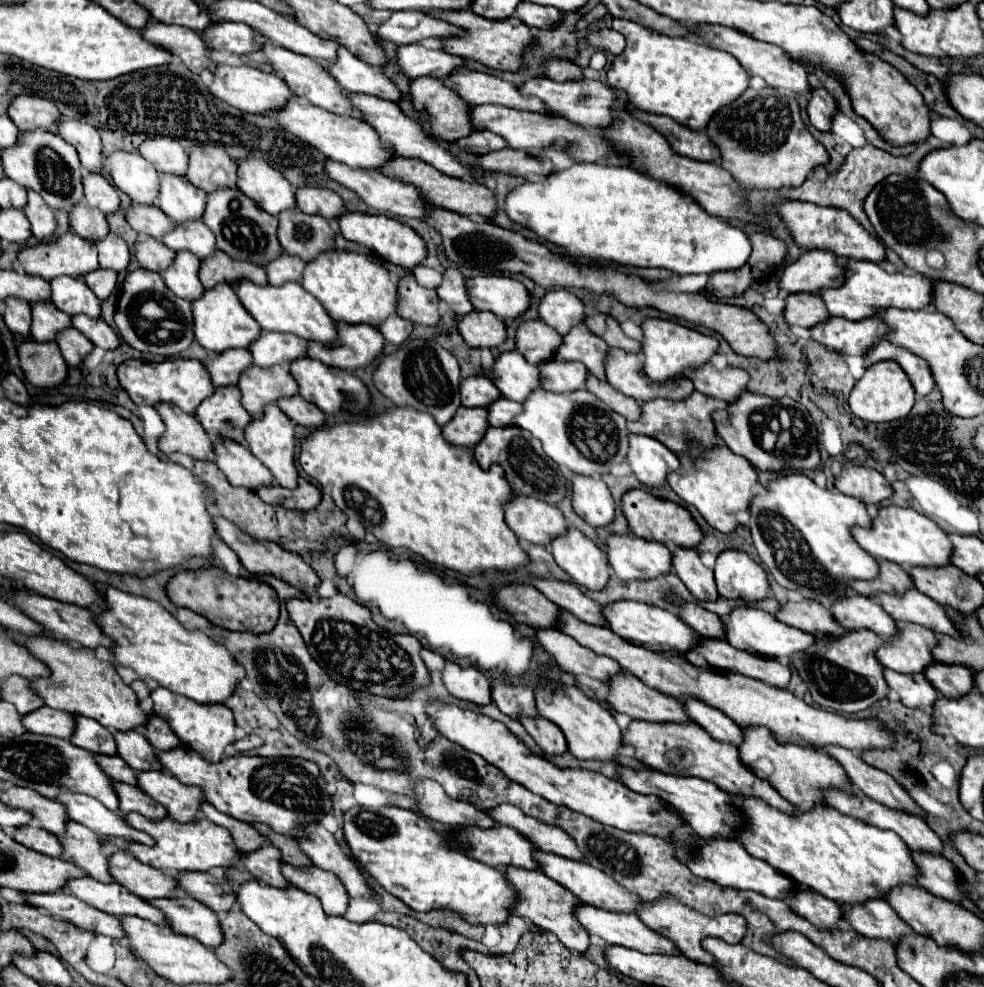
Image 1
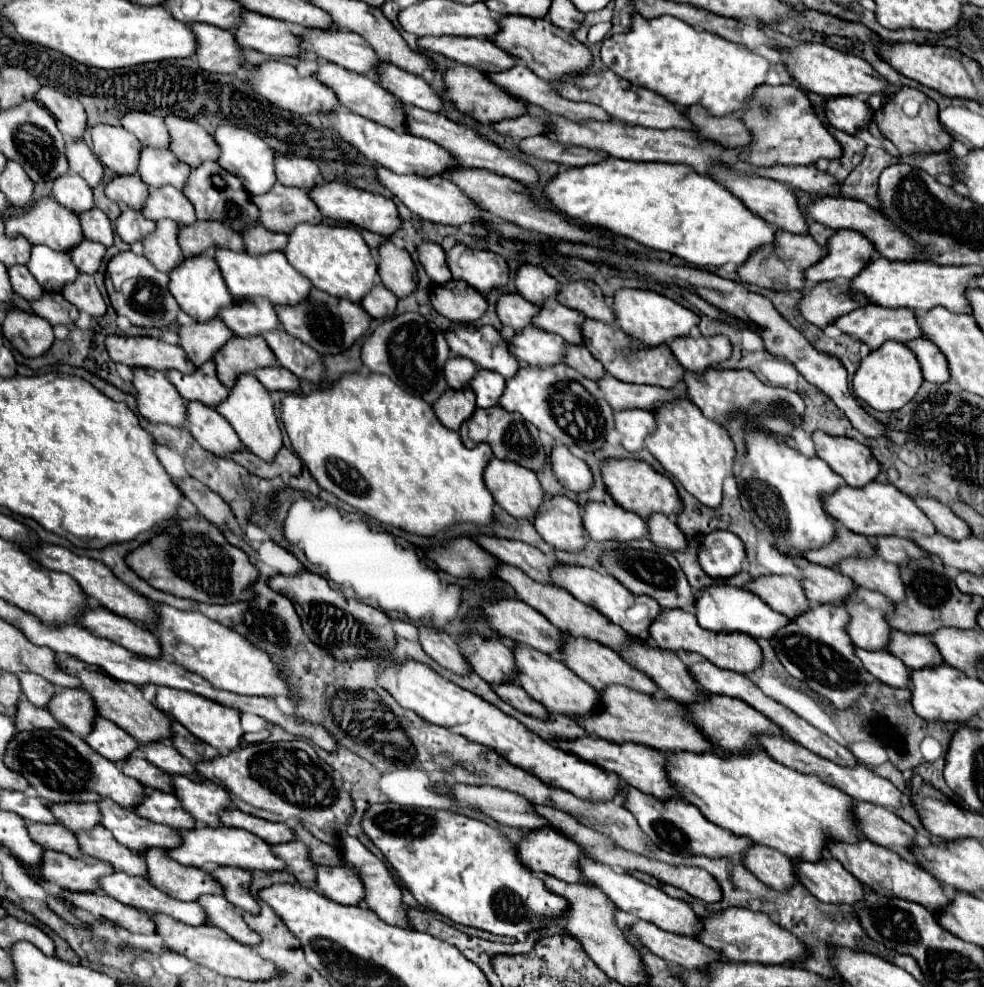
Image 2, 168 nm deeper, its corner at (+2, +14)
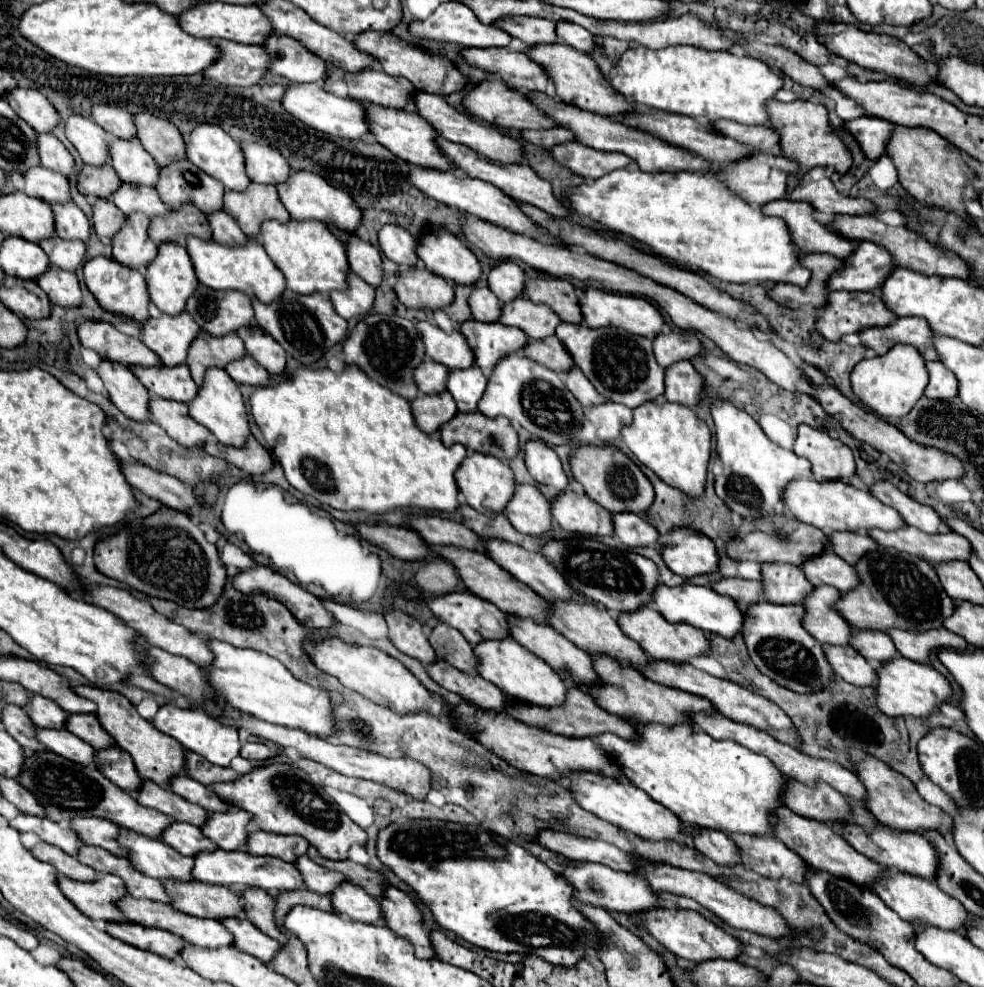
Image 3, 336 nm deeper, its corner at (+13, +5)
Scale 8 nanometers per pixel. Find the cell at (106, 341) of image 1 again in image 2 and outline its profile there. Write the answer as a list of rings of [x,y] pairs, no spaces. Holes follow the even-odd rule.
[[[80,274],[76,282],[72,282],[72,284],[68,284],[68,286],[64,288],[62,296],[64,296],[70,304],[74,304],[80,312],[90,314],[92,318],[106,314],[106,302],[104,302],[104,298],[100,296],[100,292],[98,292],[92,276]]]

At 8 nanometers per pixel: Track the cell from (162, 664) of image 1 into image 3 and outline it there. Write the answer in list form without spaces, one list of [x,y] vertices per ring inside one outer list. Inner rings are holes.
[[[215,639],[209,641],[209,647],[215,653],[215,663],[209,671],[205,671],[205,675],[211,687],[235,709],[249,713],[261,721],[269,721],[289,729],[301,729],[321,739],[327,739],[339,731],[333,717],[333,703],[325,689],[295,679],[293,673],[289,673],[289,669],[281,665],[281,661],[265,653],[239,649]]]

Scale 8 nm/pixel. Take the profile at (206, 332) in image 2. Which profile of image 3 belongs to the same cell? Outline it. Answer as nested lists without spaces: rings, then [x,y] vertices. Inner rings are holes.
[[[187,311],[179,315],[161,313],[159,317],[149,317],[141,325],[141,341],[169,367],[185,363],[189,345],[197,335],[199,325]]]

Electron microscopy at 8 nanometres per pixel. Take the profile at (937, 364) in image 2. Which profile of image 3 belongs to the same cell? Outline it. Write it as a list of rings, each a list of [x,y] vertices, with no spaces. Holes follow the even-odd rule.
[[[939,361],[927,363],[929,385],[925,389],[925,397],[929,399],[953,399],[957,397],[957,377],[949,373],[949,369]]]

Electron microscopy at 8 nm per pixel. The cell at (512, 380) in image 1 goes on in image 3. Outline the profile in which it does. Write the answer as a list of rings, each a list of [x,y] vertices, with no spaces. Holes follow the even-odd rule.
[[[419,321],[417,331],[421,333],[421,341],[425,345],[425,355],[433,361],[449,369],[465,369],[473,365],[473,353],[465,341],[465,337],[455,329],[445,333],[437,325],[429,321]]]

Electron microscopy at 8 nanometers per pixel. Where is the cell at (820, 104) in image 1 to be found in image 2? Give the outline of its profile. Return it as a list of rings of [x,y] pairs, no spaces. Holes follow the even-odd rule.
[[[842,96],[842,98],[826,98],[824,116],[828,124],[848,134],[854,134],[862,124],[870,120],[870,108],[864,98],[858,96]]]

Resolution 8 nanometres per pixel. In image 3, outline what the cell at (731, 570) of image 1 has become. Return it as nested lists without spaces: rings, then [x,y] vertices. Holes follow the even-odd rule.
[[[689,527],[669,531],[669,541],[661,547],[661,557],[673,573],[685,579],[715,571],[719,561],[713,541],[703,533],[689,535]]]

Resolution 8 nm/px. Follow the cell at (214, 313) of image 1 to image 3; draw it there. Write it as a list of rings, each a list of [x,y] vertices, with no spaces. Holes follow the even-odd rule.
[[[169,241],[159,245],[155,259],[147,265],[145,281],[147,281],[149,299],[153,301],[153,305],[157,305],[157,309],[161,309],[163,313],[169,313],[169,315],[177,315],[185,309],[185,301],[193,295],[193,291],[197,289],[197,283],[199,283],[187,249],[179,243],[169,243]]]

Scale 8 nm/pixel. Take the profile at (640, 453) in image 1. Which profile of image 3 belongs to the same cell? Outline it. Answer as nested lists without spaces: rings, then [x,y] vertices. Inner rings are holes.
[[[611,401],[585,409],[585,417],[593,425],[597,425],[597,437],[603,443],[613,443],[615,439],[619,439],[623,425],[631,423],[631,415],[633,411],[629,407]]]

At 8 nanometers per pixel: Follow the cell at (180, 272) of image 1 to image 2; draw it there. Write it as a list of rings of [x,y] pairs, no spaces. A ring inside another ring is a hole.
[[[160,220],[152,236],[148,236],[142,242],[142,246],[144,246],[144,256],[160,272],[172,272],[184,260],[178,244],[178,224],[172,220]]]

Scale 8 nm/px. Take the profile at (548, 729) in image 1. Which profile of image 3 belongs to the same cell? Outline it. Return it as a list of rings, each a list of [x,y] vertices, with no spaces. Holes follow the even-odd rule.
[[[441,659],[425,665],[425,669],[435,683],[443,685],[447,691],[461,695],[463,699],[467,699],[483,709],[491,709],[491,711],[505,709],[505,695],[493,683],[485,681],[481,675],[463,673]]]

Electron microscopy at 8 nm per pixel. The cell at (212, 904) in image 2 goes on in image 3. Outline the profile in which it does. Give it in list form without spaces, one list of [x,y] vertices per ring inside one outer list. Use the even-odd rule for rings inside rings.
[[[225,919],[223,925],[235,937],[233,947],[261,959],[263,963],[269,963],[281,951],[281,945],[263,931],[259,931],[249,919]]]

